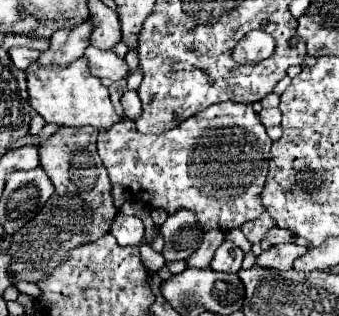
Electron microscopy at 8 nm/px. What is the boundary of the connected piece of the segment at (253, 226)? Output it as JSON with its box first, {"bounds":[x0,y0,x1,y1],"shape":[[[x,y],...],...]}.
{"bounds":[241,211,275,243],"shape":[[[265,211],[265,213],[261,213],[261,217],[257,217],[257,219],[253,219],[253,221],[247,221],[241,229],[243,229],[245,237],[247,237],[251,243],[259,243],[273,225],[275,225],[275,221],[273,221],[271,215]]]}

